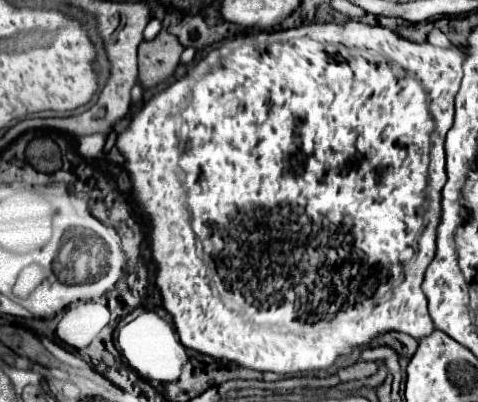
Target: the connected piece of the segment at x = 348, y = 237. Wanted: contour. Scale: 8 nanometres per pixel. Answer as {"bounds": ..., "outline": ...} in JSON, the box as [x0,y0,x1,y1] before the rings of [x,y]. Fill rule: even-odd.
{"bounds":[116,20,462,376],"outline":[[[348,20],[344,24],[310,22],[278,34],[240,36],[210,50],[200,62],[188,68],[183,77],[132,112],[128,128],[117,137],[116,148],[124,156],[123,167],[130,176],[132,196],[140,208],[139,213],[150,225],[150,254],[156,272],[154,284],[160,290],[164,310],[174,320],[180,342],[186,348],[212,358],[236,362],[242,368],[288,376],[328,370],[340,356],[348,356],[354,348],[368,346],[370,340],[386,332],[404,332],[420,340],[426,336],[426,330],[434,330],[434,322],[428,318],[428,300],[422,292],[422,278],[436,254],[441,190],[447,181],[444,138],[454,124],[452,96],[460,86],[462,64],[462,50],[436,48],[430,42],[410,42],[398,36],[392,28],[378,24],[364,24],[358,20]],[[266,310],[286,310],[286,314],[294,314],[298,322],[286,322],[282,314],[266,314]]]}

